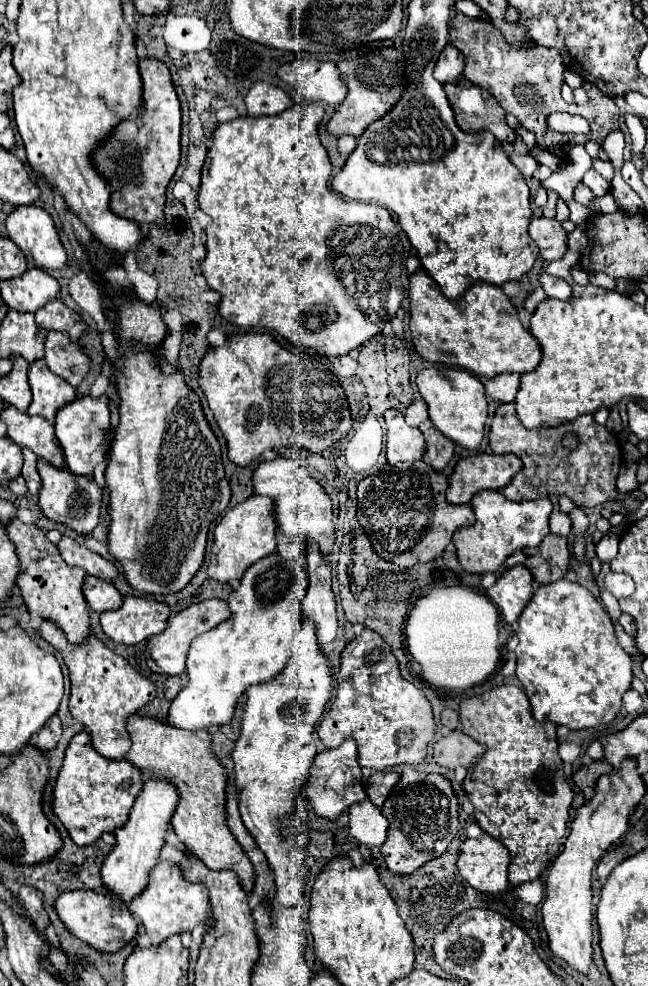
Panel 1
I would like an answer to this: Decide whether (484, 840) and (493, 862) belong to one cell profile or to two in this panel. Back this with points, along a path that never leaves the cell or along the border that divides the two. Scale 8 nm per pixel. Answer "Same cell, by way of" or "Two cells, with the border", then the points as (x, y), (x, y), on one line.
Same cell, by way of (493, 850)

